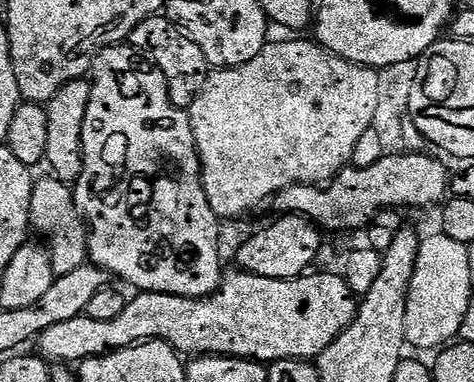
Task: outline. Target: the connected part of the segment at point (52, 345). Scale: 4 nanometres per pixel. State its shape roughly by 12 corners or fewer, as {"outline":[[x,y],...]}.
{"outline":[[240,269],[204,299],[143,291],[51,325],[80,365],[136,343],[268,365],[316,360],[357,316],[344,274]]}

